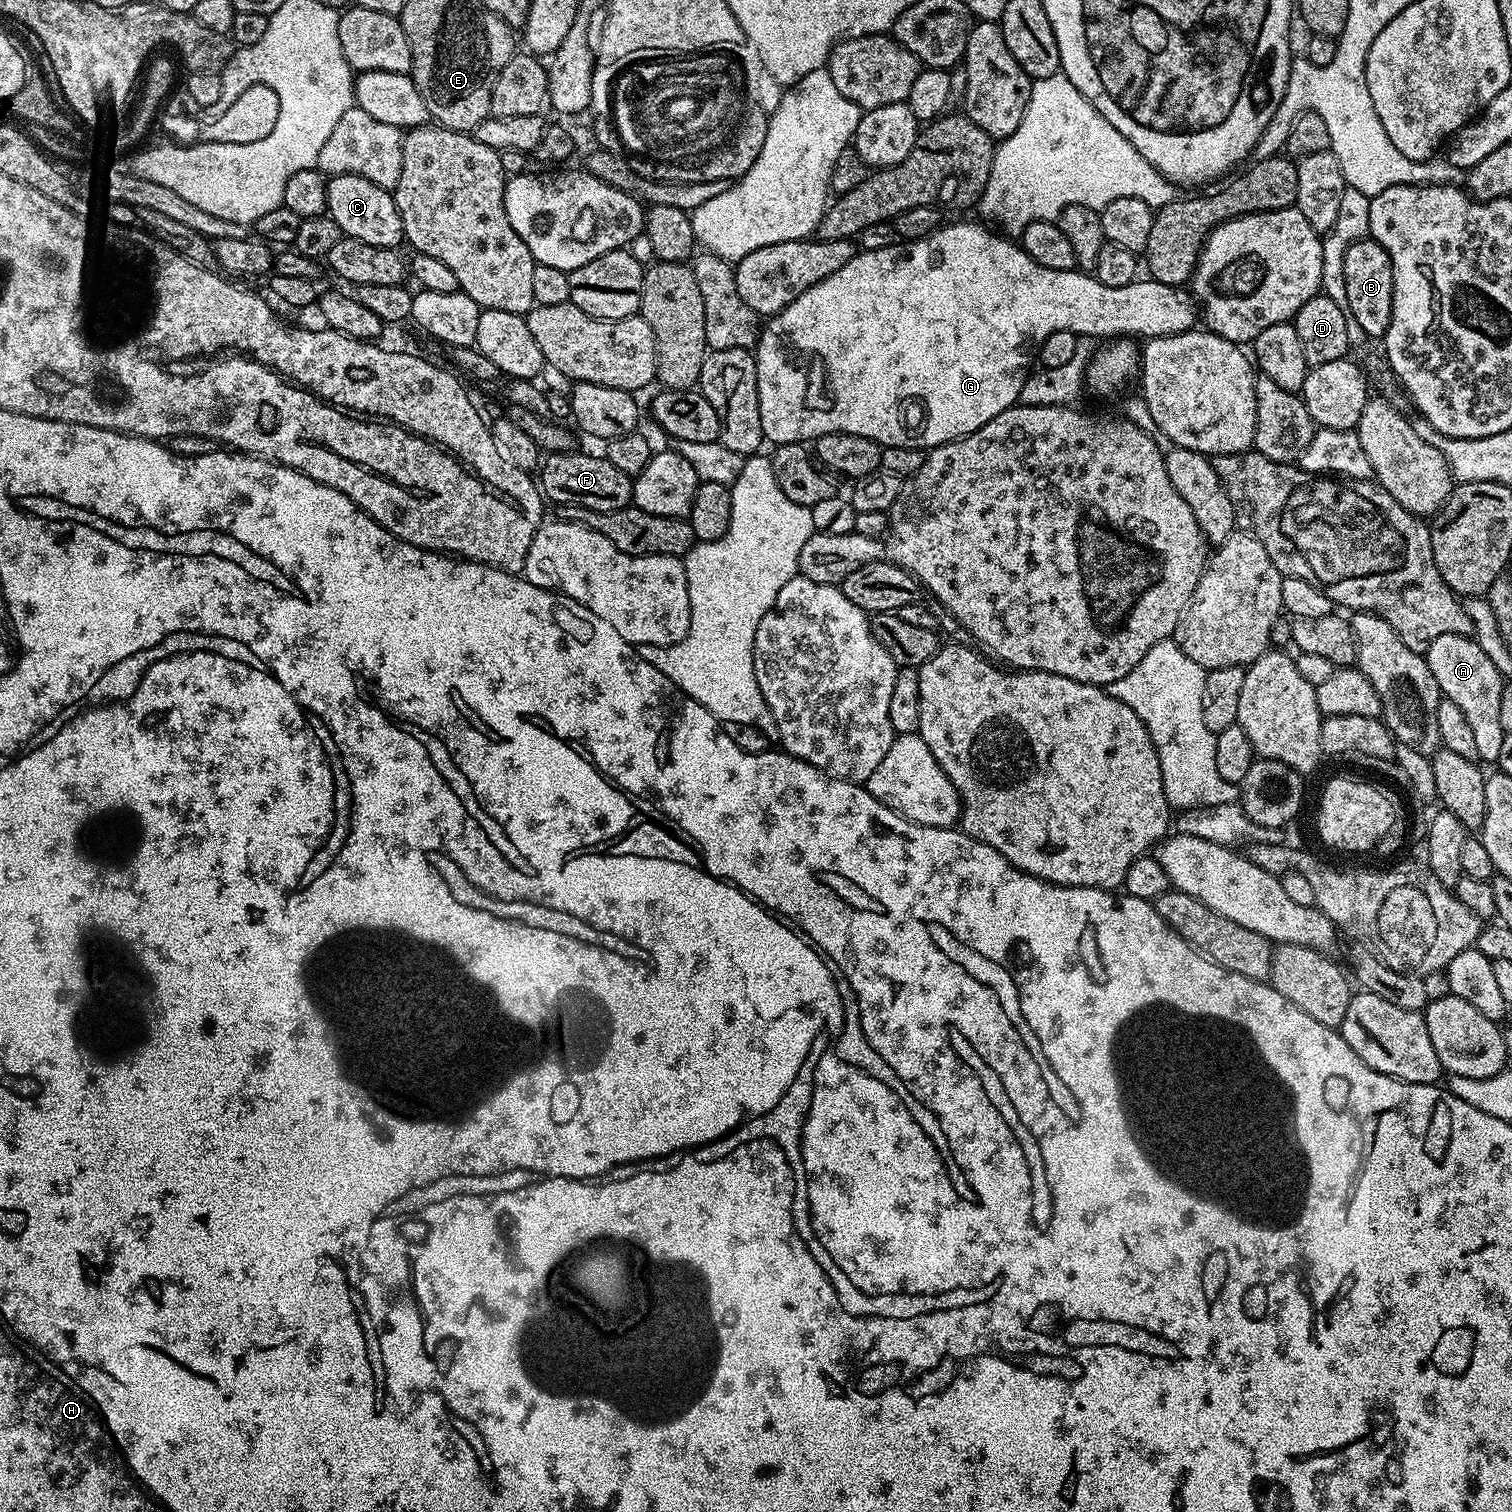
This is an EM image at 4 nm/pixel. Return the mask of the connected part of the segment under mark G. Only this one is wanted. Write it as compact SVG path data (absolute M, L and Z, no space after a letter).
M954 224L950 228L937 229L926 240L913 240L911 242L901 242L894 246L886 246L885 248L873 246L869 252L864 250L857 251L854 258L850 258L850 262L846 262L846 266L842 266L842 270L834 270L834 274L830 274L822 282L818 282L814 286L810 286L798 298L794 298L788 303L781 312L777 312L775 316L771 317L763 325L760 339L756 341L754 355L756 357L756 373L758 374L758 406L762 414L762 430L764 431L765 441L772 446L779 446L781 444L804 444L805 442L814 442L819 436L826 434L834 434L835 432L845 432L846 434L862 434L862 438L870 438L874 442L878 442L884 448L893 448L894 446L906 446L907 448L923 448L931 450L940 444L948 444L951 440L960 440L964 436L969 436L974 430L978 430L982 426L986 426L986 422L990 422L998 414L1002 414L1008 408L1013 407L1019 401L1020 391L1022 390L1022 382L1030 371L1030 365L1034 360L1034 349L1044 341L1050 333L1054 330L1062 330L1069 328L1071 332L1084 336L1112 336L1108 338L1136 338L1132 336L1140 335L1143 338L1151 338L1154 336L1173 336L1179 332L1191 332L1197 327L1196 324L1196 304L1183 292L1180 288L1171 288L1170 285L1164 284L1168 282L1161 282L1156 278L1137 278L1131 284L1126 286L1102 286L1102 282L1096 280L1095 275L1089 274L1084 270L1064 271L1062 269L1047 269L1046 266L1039 265L1034 258L1027 255L1019 243L1011 244L1008 240L1003 240L1000 236L994 236L987 232L984 228L979 228L976 224Z

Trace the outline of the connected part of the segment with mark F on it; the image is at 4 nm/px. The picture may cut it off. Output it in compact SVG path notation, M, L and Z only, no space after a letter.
M548 454L539 465L538 487L545 501L595 512L617 512L632 504L633 477L622 473L603 455Z

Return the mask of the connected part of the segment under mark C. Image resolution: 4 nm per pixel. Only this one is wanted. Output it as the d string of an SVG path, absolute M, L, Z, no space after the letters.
M344 174L328 180L327 215L340 227L344 236L370 242L370 246L399 249L405 243L404 227L398 214L395 195L389 189L361 176Z

